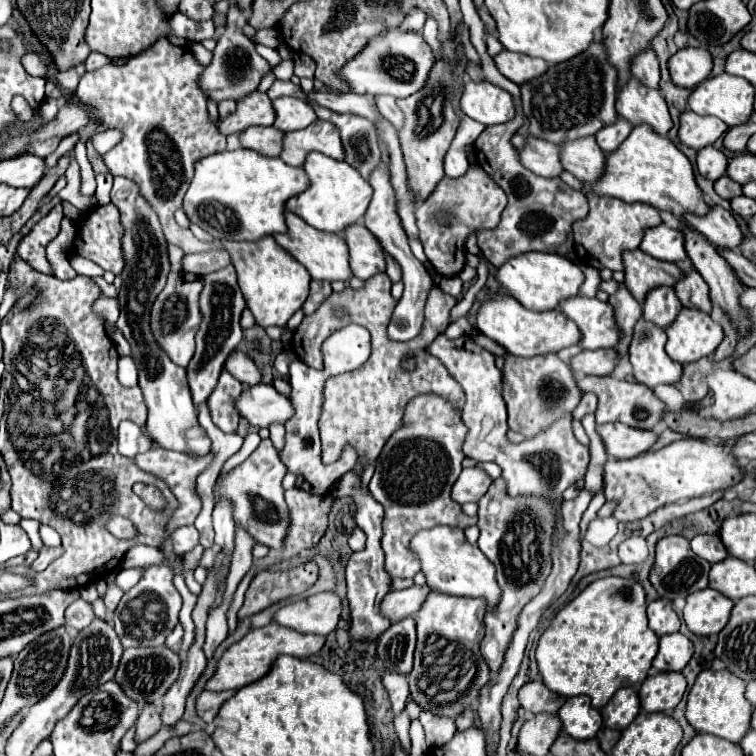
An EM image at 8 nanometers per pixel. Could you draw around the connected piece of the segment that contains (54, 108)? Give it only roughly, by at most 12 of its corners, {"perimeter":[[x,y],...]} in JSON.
{"perimeter":[[45,99],[40,105],[42,122],[56,117],[59,106],[56,99]]}

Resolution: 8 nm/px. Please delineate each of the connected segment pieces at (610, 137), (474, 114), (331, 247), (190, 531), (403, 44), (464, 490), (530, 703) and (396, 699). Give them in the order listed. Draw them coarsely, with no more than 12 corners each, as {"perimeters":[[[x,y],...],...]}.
{"perimeters":[[[618,116],[596,132],[604,152],[612,152],[626,140],[632,124]],[[464,78],[460,110],[486,126],[510,122],[514,100]],[[286,212],[274,234],[314,280],[350,280],[342,236]],[[194,526],[174,532],[174,552],[180,556],[200,542]],[[392,26],[336,74],[356,94],[406,98],[432,48]],[[464,468],[452,486],[458,504],[476,502],[492,484],[478,468]],[[540,680],[524,684],[518,700],[528,714],[556,714],[564,696]],[[384,672],[382,682],[392,700],[392,712],[404,712],[410,690],[402,674]]]}

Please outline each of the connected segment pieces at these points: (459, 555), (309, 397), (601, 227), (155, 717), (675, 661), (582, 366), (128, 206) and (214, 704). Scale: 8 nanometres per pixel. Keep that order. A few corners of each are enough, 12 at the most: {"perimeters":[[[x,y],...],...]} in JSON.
{"perimeters":[[[462,528],[410,540],[426,586],[450,596],[500,598],[492,562]],[[290,362],[290,402],[282,464],[296,488],[330,494],[354,468],[322,464],[318,418],[324,372]],[[594,198],[572,226],[587,265],[624,270],[622,250],[662,222],[642,202]],[[144,704],[136,722],[136,740],[142,742],[162,726],[156,704]],[[674,632],[660,638],[652,666],[680,672],[694,654],[688,636]],[[614,348],[582,350],[570,360],[576,374],[608,376],[618,364]],[[116,176],[122,214],[120,318],[146,432],[158,446],[206,456],[186,370],[150,330],[170,272],[156,210]],[[202,692],[196,698],[196,712],[212,722],[220,704],[234,692]]]}

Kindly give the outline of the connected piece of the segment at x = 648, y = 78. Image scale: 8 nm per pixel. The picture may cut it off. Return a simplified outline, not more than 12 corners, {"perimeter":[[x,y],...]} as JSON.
{"perimeter":[[652,46],[640,50],[632,74],[650,88],[658,88],[660,70]]}

